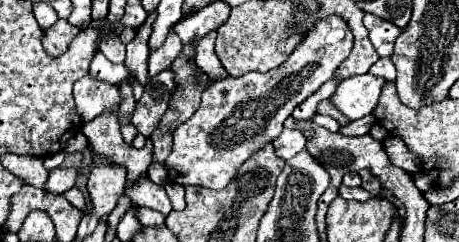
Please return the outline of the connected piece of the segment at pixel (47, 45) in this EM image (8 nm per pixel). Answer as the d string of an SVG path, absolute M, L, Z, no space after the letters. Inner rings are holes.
M58 20L56 24L52 24L48 30L44 30L44 38L42 38L46 54L52 58L58 58L60 54L64 54L78 32L82 30L76 30L76 26L68 24L66 20Z

